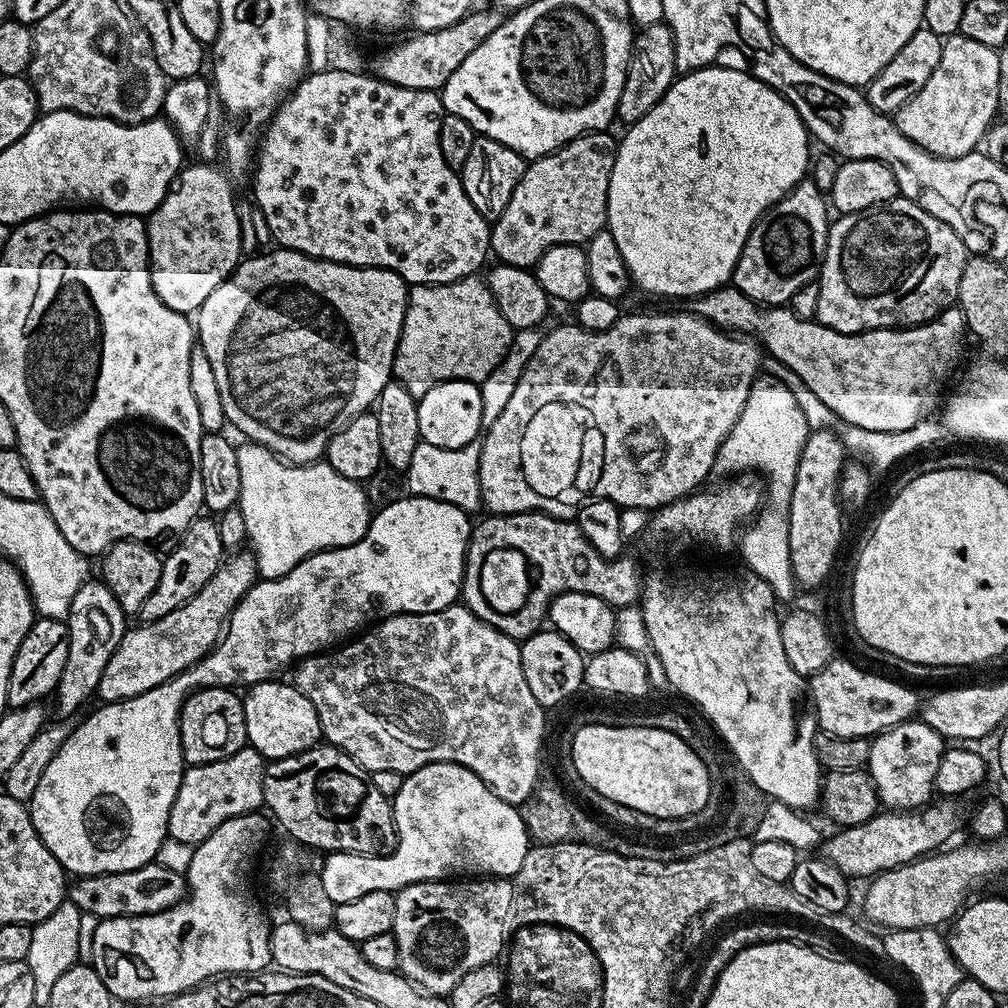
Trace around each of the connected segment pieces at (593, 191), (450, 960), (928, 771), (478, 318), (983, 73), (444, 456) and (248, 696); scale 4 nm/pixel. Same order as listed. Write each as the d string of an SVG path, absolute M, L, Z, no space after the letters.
M601 130L598 132L585 132L583 136L574 138L568 144L564 144L561 148L557 148L555 152L549 156L537 156L524 169L524 176L518 182L518 186L514 186L514 194L510 194L510 203L506 205L506 210L502 210L502 218L491 221L492 229L492 247L491 255L495 257L499 263L509 264L510 266L518 266L519 268L535 269L537 262L542 258L542 254L546 254L546 250L550 250L559 244L578 244L587 245L588 241L594 239L600 232L605 231L608 223L608 191L610 190L610 174L614 170L614 162L616 161L616 150L618 147L617 137L611 136L611 131Z
M449 878L447 880L423 880L407 884L405 888L399 889L395 893L394 902L394 922L392 923L391 934L396 939L396 962L399 971L413 984L419 986L423 991L433 996L447 997L458 986L458 981L470 974L478 966L486 966L497 959L496 955L503 953L506 948L506 925L508 922L508 911L512 905L512 880L508 878Z
M913 718L905 720L903 724L896 724L893 728L886 728L872 740L870 758L866 771L871 776L876 793L880 795L880 803L888 810L920 810L933 799L938 774L938 762L942 758L946 741L930 726L924 724L923 719Z
M479 275L464 276L449 284L418 284L408 294L392 371L417 398L444 380L482 382L508 353L513 335L513 328L502 318Z
M962 35L947 37L942 46L942 58L938 58L938 66L934 66L934 74L926 78L926 86L910 98L899 110L894 113L894 119L898 130L910 138L922 150L926 150L935 156L946 158L958 158L973 151L976 144L985 139L988 129L992 127L998 116L1000 103L998 102L998 58L999 51L990 46L982 46L982 42L974 42L974 38L966 38Z
M421 442L414 450L414 458L406 473L407 491L413 496L425 496L442 502L450 502L463 512L475 514L481 511L480 498L480 444L473 442L458 450L442 450L442 446L430 446Z
M279 679L263 680L260 684L253 684L243 693L244 717L246 718L246 734L248 744L254 750L258 750L265 761L281 760L296 756L299 752L305 752L321 743L322 733L320 731L320 719L318 710L314 710L314 702L306 698L295 686L295 683L279 684Z

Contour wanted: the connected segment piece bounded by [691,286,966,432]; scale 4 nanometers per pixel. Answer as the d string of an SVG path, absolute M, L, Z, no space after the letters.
M731 286L715 288L712 292L697 296L691 304L691 311L695 315L707 320L721 332L755 337L767 355L769 352L778 363L785 364L834 415L845 420L845 425L862 430L910 430L910 426L919 420L929 419L942 400L940 384L947 382L952 367L959 362L960 347L966 337L964 315L959 306L948 308L935 320L917 324L915 328L879 328L873 332L842 334L815 319L800 317L791 307L755 304L746 298L746 294Z

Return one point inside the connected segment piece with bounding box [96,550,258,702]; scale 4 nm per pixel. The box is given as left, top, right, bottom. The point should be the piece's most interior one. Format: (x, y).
(156, 651)

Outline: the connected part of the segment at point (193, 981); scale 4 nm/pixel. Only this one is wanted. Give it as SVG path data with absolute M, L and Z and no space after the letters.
M259 811L247 812L244 816L235 816L218 830L214 830L207 836L201 844L195 845L192 849L190 866L186 873L186 895L183 900L179 900L173 908L162 910L158 914L146 914L145 916L119 916L109 920L100 920L93 932L93 956L92 968L106 982L106 990L117 1000L145 1000L151 1002L157 998L167 998L176 996L179 992L189 992L191 988L196 988L199 984L205 983L215 977L225 974L255 974L265 971L272 964L272 951L270 950L270 923L264 917L264 912L260 909L260 904L256 901L256 896L252 893L252 884L248 881L248 875L252 872L252 856L260 852L260 843L264 840L264 831L267 830L270 820L267 815L260 816Z

